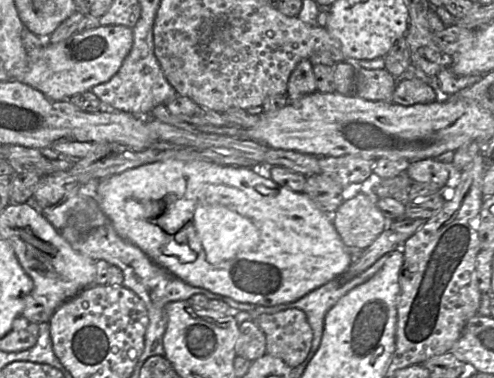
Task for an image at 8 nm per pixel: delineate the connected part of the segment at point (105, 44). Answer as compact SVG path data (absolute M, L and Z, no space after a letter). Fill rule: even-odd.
M122 25L99 26L52 44L43 40L41 49L29 52L29 64L23 76L16 80L43 93L53 101L89 91L109 81L120 69L133 45L133 30Z

